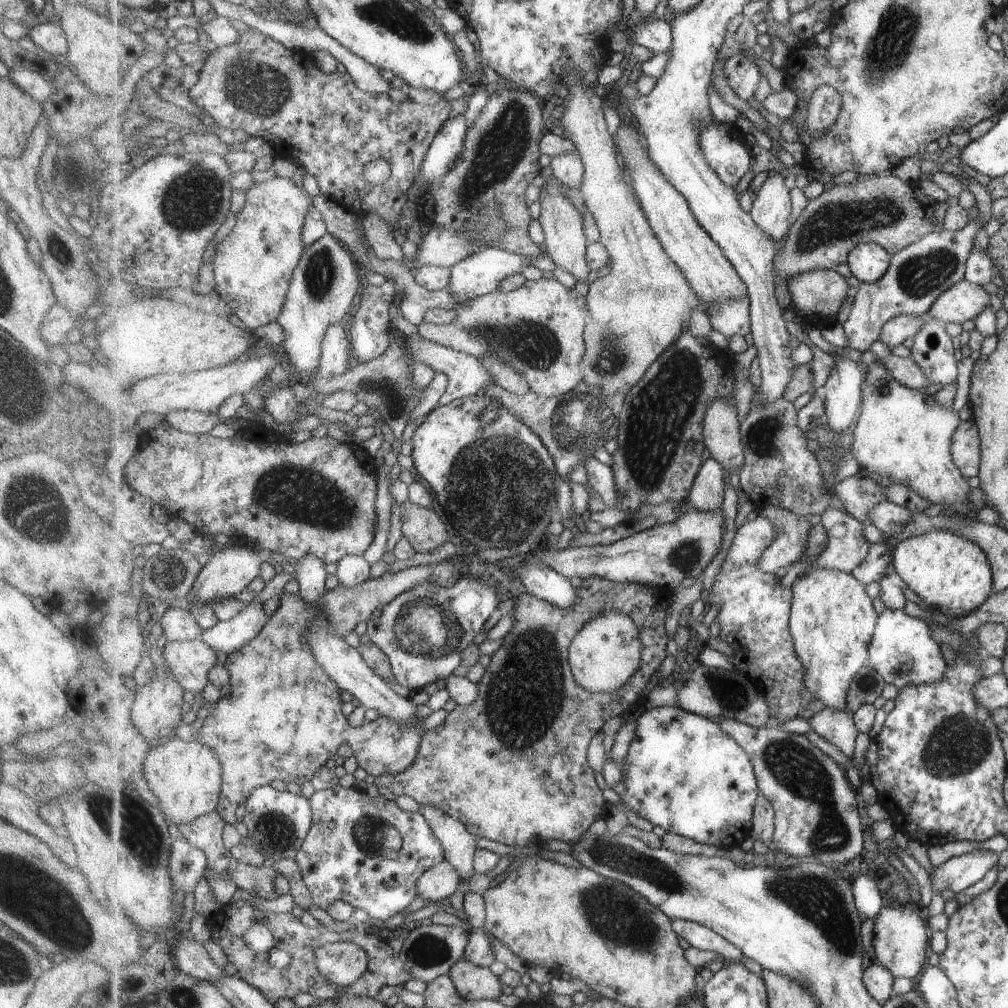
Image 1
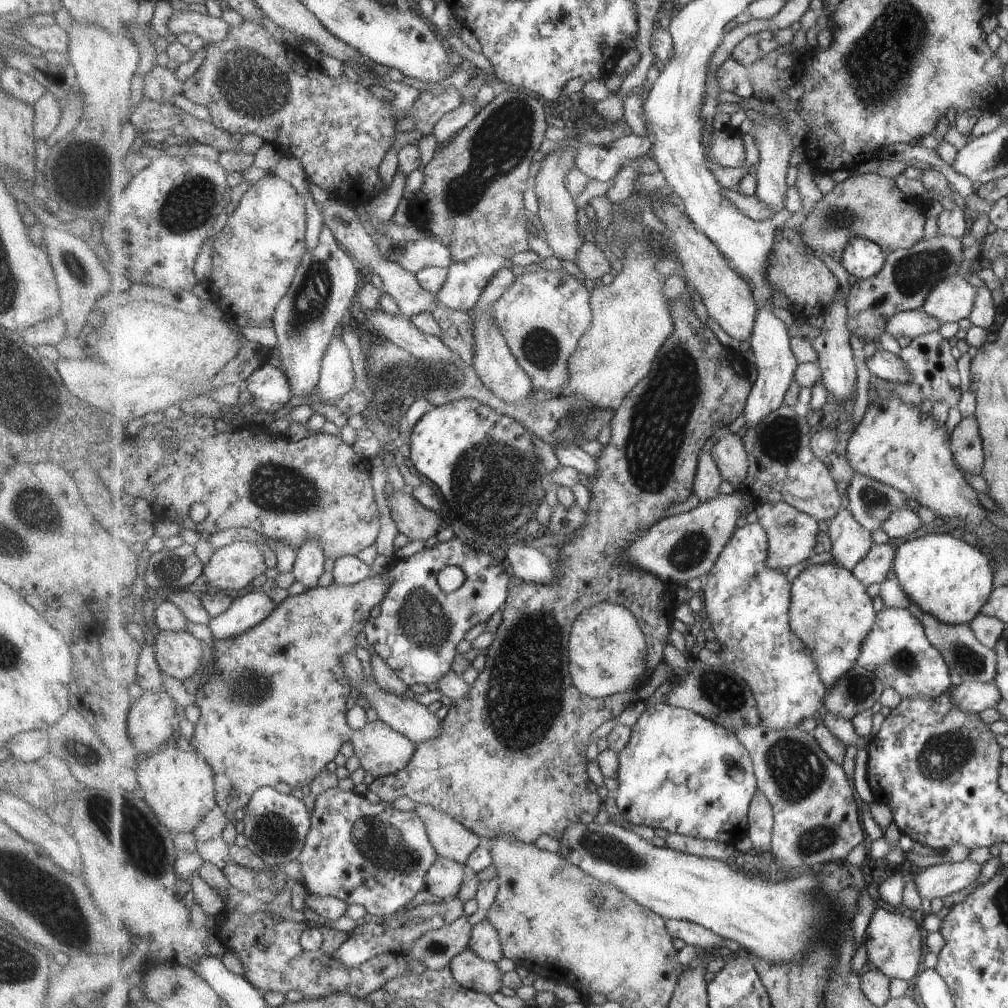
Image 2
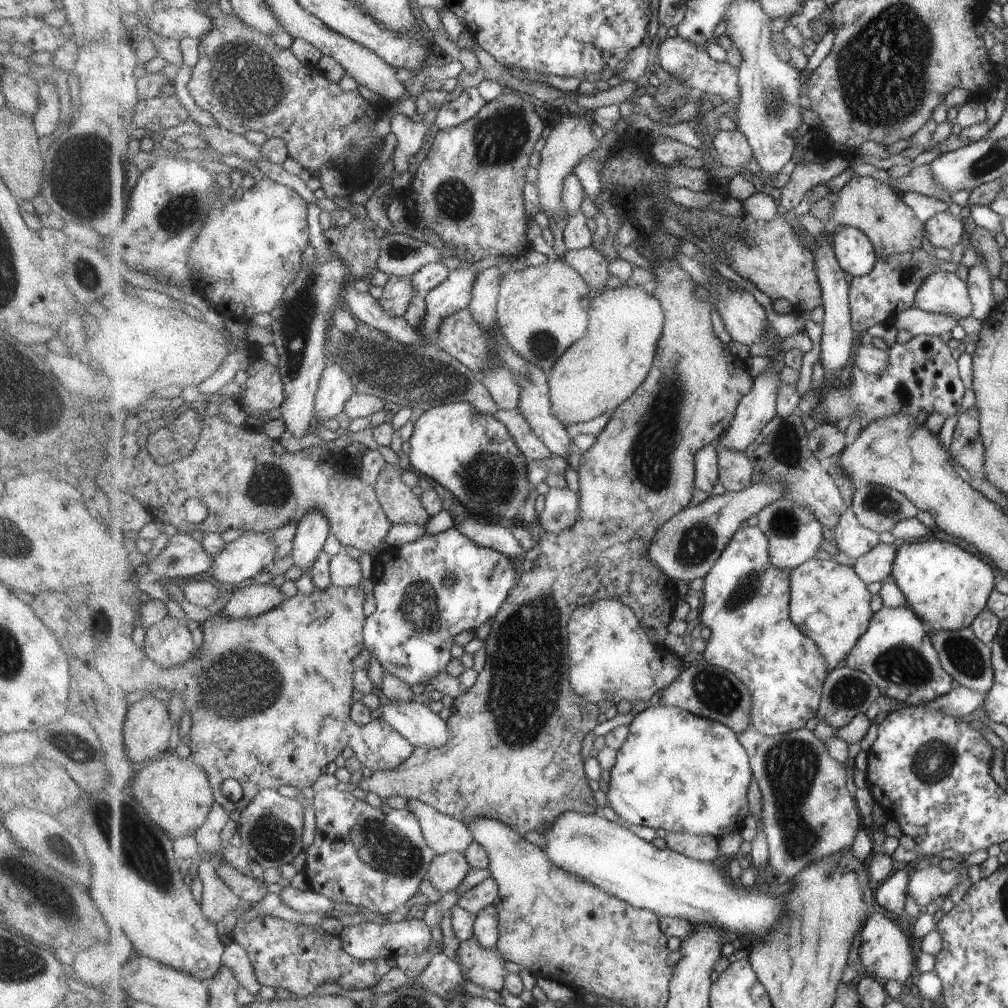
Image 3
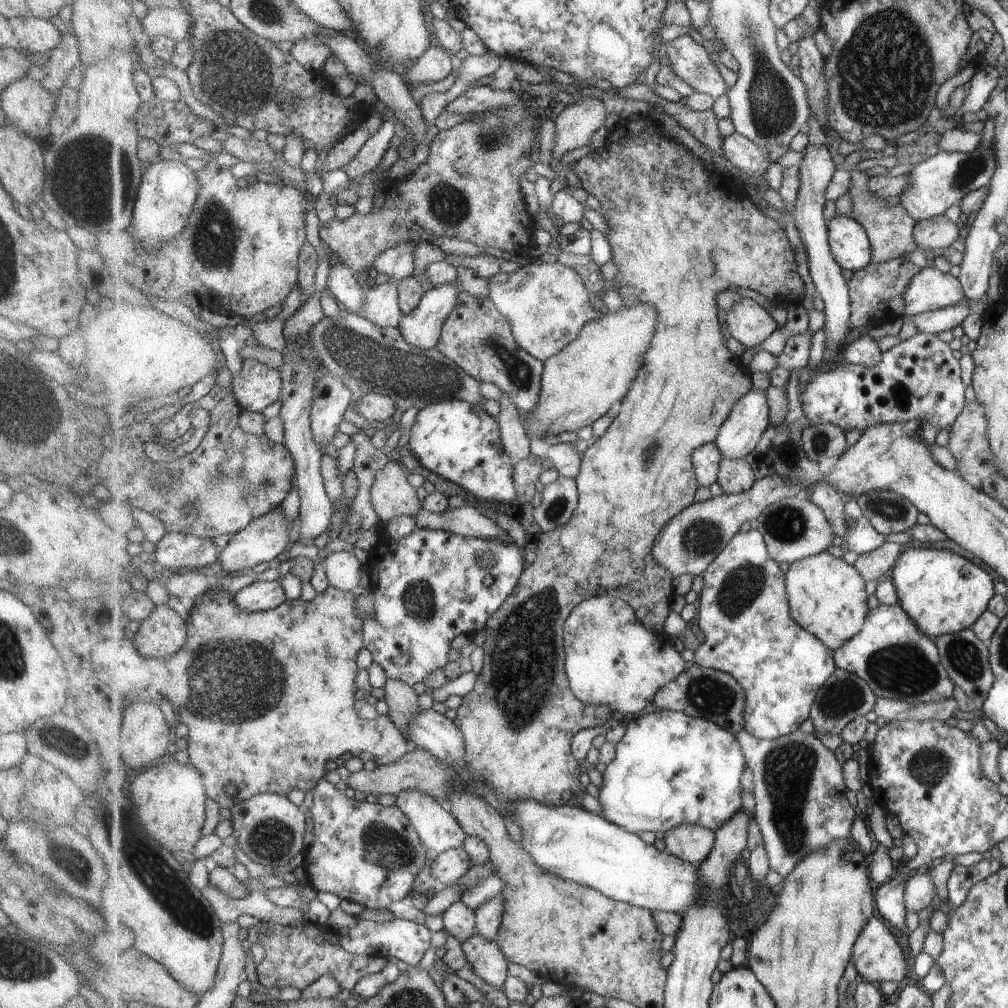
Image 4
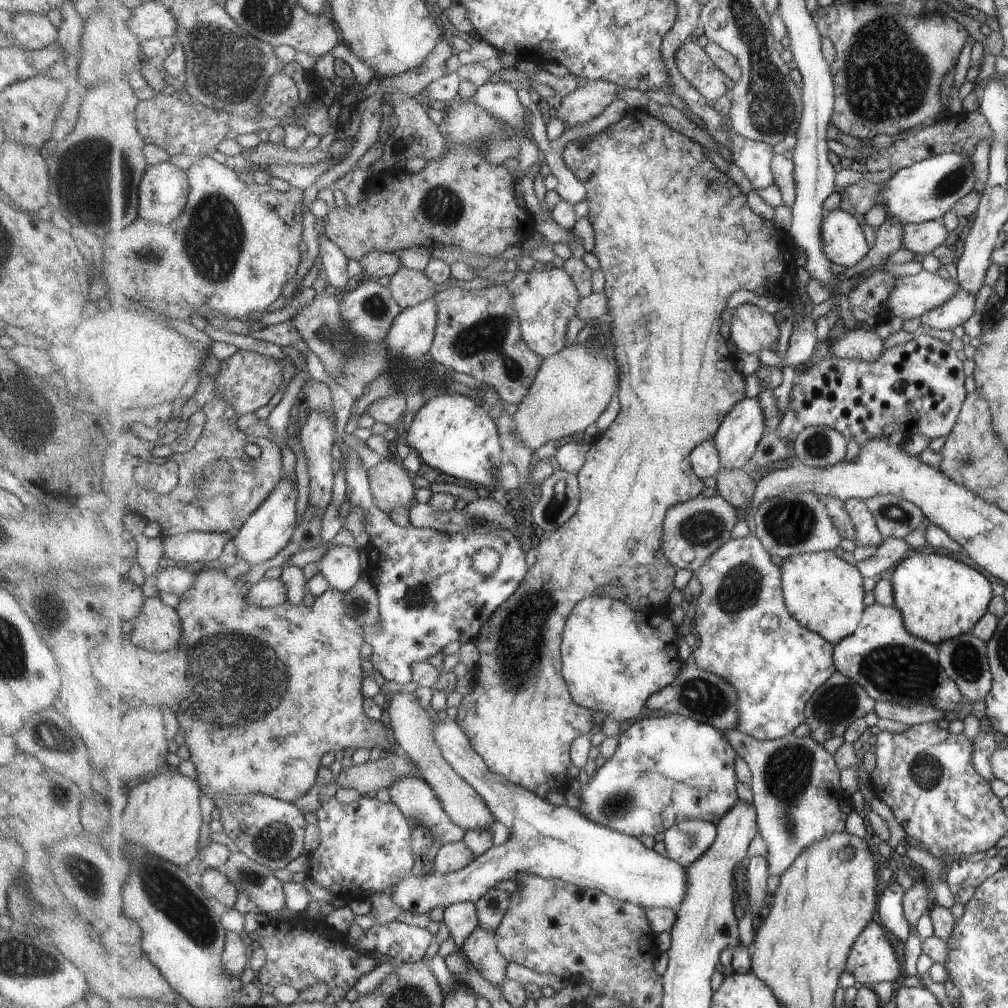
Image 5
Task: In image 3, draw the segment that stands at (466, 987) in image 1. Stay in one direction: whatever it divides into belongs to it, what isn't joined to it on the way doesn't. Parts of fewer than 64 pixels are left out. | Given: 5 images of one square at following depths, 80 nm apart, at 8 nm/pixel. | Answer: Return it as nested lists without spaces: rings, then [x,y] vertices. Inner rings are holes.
[[[475,936],[460,944],[457,962],[467,980],[482,988],[499,993],[505,986],[509,972],[505,969],[505,959],[497,949],[482,947]]]

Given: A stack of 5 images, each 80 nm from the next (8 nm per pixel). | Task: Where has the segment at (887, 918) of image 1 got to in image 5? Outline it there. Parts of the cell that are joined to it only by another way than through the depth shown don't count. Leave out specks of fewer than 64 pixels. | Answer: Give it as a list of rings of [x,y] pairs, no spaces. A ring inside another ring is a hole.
[[[873,921],[865,928],[853,946],[847,971],[861,986],[886,981],[899,984],[897,978],[901,974],[901,964],[883,924]]]

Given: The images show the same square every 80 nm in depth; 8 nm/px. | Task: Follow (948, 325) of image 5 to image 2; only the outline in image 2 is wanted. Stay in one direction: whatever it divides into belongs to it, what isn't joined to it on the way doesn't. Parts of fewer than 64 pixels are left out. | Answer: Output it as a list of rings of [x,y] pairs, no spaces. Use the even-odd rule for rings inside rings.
[[[921,308],[897,313],[887,323],[886,330],[892,334],[893,338],[909,336],[914,339],[922,334],[938,331],[941,324],[943,323],[939,319],[927,314]]]

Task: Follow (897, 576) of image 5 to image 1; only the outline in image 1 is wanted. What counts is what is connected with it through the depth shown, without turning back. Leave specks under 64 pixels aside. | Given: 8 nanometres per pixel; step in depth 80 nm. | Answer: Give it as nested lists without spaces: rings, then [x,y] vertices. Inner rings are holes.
[[[930,530],[899,542],[893,548],[892,564],[903,585],[916,592],[931,609],[952,619],[967,618],[994,591],[992,564],[987,553],[977,543],[951,530]]]

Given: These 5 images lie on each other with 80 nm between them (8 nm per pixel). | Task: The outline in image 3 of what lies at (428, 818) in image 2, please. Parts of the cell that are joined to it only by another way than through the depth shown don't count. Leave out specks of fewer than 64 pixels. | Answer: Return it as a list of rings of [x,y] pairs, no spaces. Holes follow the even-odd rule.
[[[423,799],[406,800],[405,809],[419,820],[428,845],[437,855],[448,852],[466,852],[474,840],[474,834],[465,822],[439,812]]]

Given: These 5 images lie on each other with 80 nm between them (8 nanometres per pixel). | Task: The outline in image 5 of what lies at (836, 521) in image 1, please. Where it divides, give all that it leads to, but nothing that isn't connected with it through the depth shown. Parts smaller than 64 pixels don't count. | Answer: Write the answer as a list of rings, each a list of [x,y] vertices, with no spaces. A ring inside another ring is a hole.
[[[851,498],[845,501],[847,512],[857,530],[858,546],[881,546],[885,540],[879,531],[873,512],[867,508],[866,500]]]

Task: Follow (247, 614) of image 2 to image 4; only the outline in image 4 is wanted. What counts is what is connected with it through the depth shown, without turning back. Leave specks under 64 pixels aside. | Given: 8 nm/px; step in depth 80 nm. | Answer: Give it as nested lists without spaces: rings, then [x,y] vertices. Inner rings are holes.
[[[256,581],[239,590],[233,600],[239,604],[239,608],[247,612],[263,612],[281,606],[288,597],[280,581]]]

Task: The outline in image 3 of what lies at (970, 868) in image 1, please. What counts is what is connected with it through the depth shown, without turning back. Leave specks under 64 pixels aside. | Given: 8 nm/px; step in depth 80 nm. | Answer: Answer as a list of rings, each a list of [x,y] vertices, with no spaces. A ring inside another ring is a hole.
[[[938,864],[913,871],[908,874],[908,895],[919,907],[926,906],[932,910],[942,895],[949,897],[950,890],[957,886],[960,870],[961,868],[957,867],[947,873]]]

